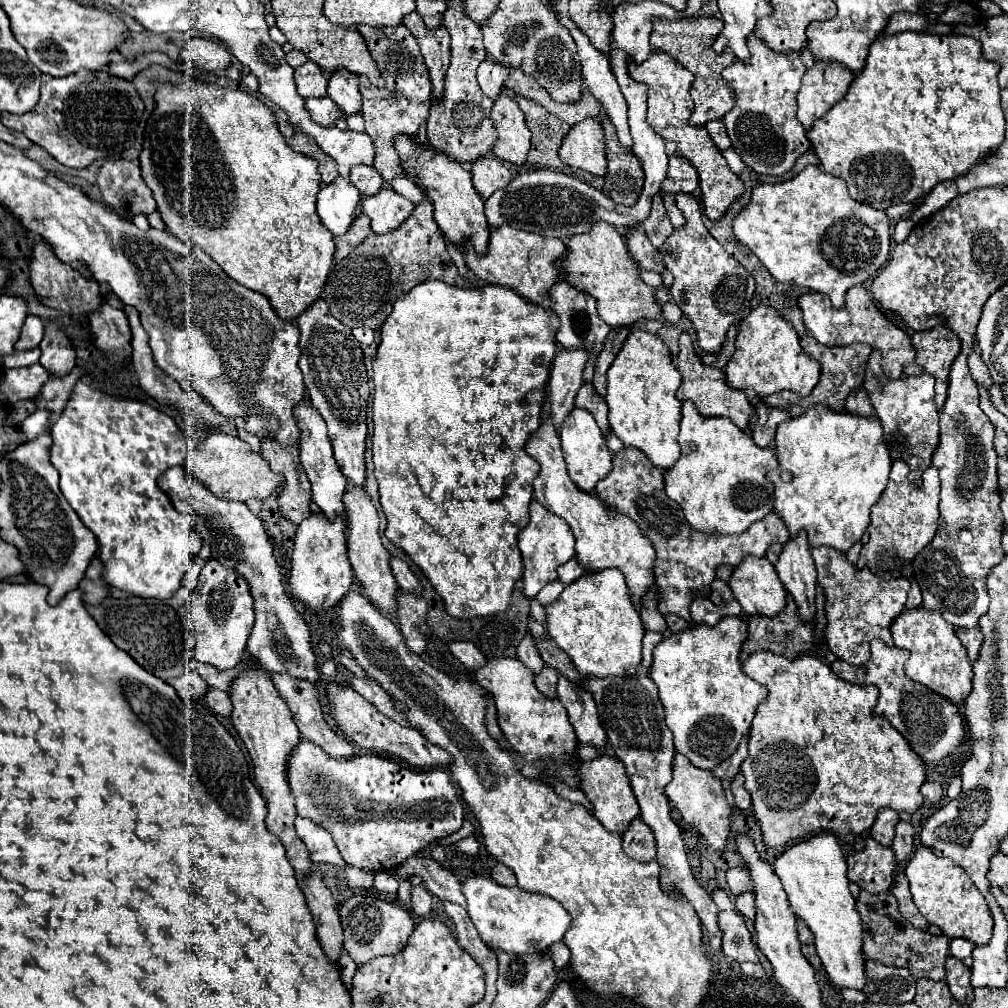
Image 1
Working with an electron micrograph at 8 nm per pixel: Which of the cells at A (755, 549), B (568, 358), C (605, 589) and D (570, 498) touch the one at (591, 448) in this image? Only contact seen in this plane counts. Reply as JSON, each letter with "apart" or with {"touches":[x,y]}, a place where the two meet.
{"A":{"touches":[606,474]},"B":{"touches":[565,417]},"C":"apart","D":{"touches":[567,467]}}

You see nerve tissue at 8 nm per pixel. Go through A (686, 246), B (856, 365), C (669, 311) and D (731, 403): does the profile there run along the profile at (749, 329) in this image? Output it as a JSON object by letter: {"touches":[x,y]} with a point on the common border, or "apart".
{"A":{"touches":[745,315]},"B":{"touches":[814,359]},"C":"apart","D":{"touches":[731,387]}}

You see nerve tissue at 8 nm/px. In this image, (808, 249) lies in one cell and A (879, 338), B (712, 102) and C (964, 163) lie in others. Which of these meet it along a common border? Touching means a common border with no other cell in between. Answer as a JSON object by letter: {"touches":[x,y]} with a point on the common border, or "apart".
{"A":{"touches":[829,297]},"B":"apart","C":{"touches":[847,189]}}

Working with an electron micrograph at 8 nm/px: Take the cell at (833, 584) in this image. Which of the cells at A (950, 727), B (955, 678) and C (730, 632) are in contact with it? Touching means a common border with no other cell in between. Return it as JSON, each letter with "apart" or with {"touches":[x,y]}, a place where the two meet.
{"A":{"touches":[869,652]},"B":{"touches":[890,626]},"C":"apart"}

